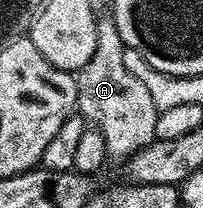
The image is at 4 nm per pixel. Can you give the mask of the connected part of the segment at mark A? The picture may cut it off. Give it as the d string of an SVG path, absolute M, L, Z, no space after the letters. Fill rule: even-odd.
M111 17L96 19L98 44L94 44L94 56L75 75L76 104L85 123L91 124L106 140L106 148L113 159L127 160L152 142L157 141L157 110L150 91L126 68L123 60L125 49L122 36Z

